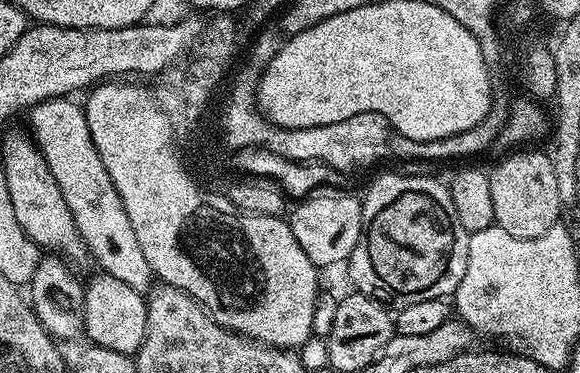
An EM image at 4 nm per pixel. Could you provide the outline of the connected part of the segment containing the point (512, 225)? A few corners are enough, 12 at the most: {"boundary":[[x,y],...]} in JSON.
{"boundary":[[543,149],[489,171],[494,226],[541,237],[560,222]]}

